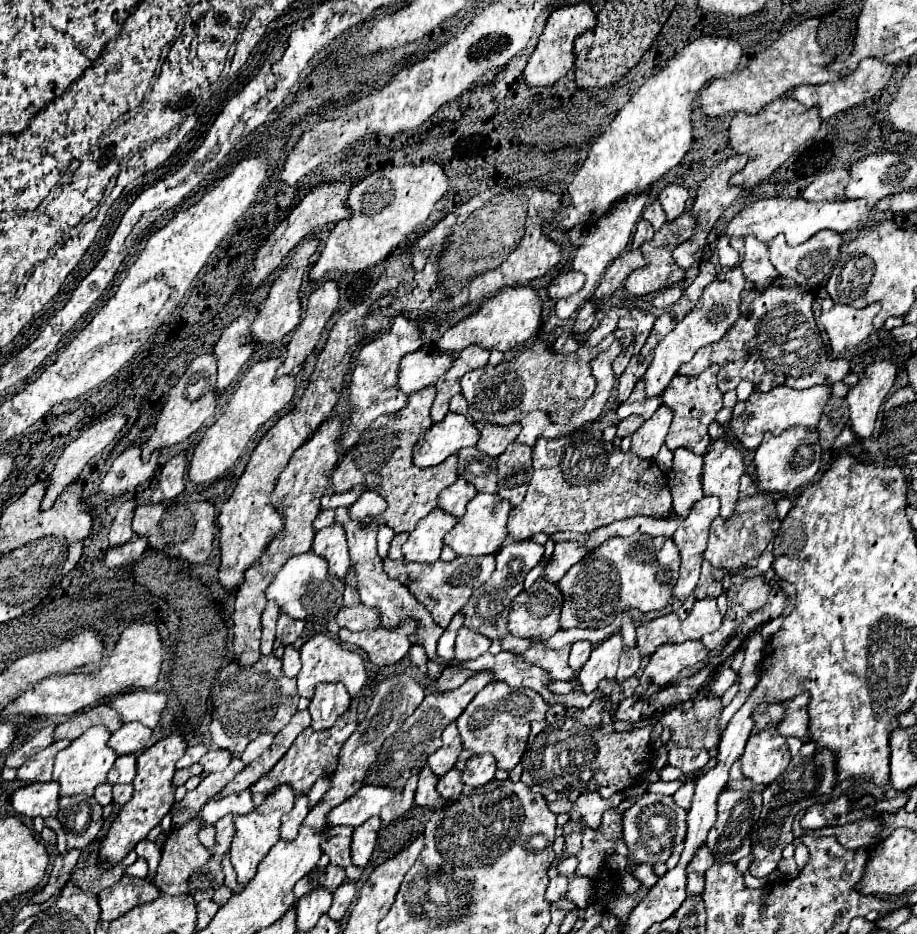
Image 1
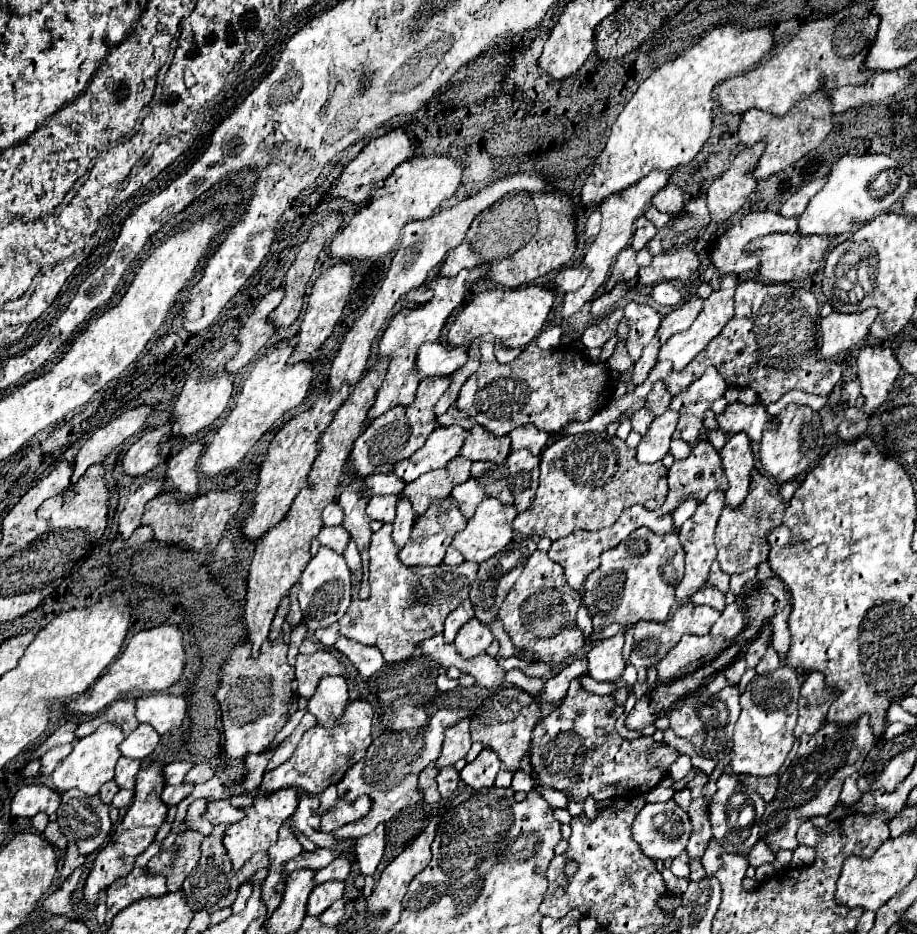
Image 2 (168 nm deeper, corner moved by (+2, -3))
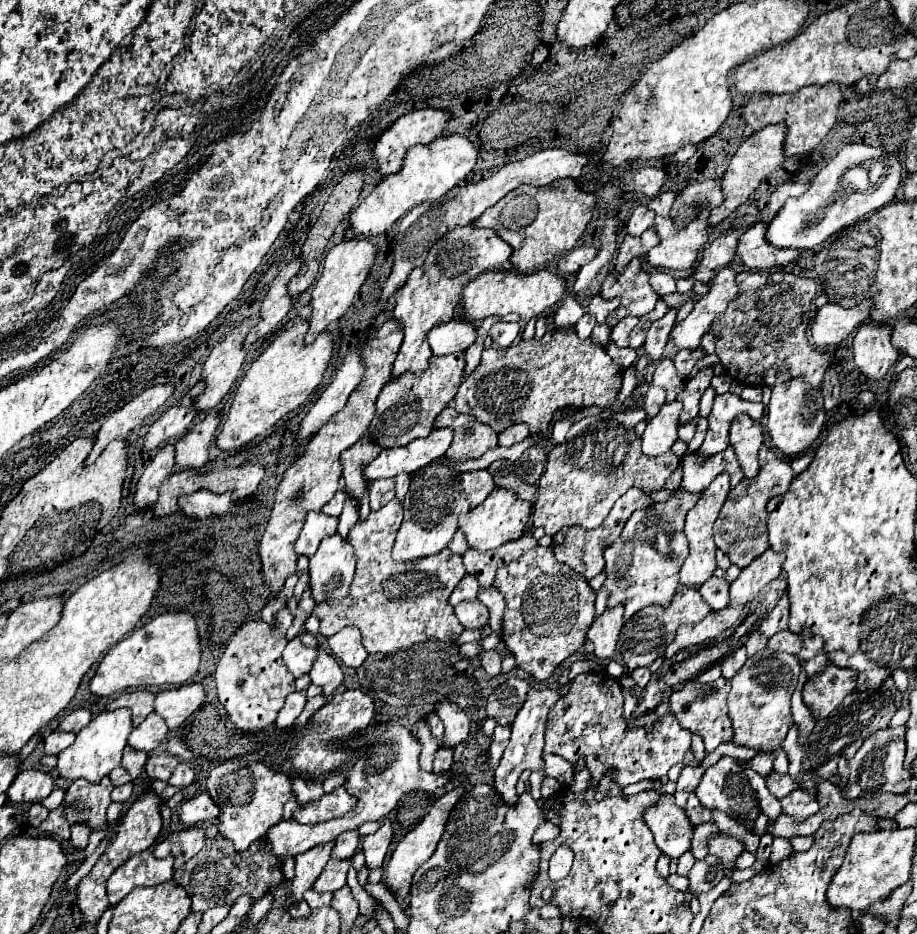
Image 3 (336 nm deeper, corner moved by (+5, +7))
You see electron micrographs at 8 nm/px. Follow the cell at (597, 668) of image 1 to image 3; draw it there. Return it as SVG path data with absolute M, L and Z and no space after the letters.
M621 603L615 607L607 607L599 617L595 617L587 633L587 639L593 641L597 659L601 661L611 659L621 627L623 627L623 605Z

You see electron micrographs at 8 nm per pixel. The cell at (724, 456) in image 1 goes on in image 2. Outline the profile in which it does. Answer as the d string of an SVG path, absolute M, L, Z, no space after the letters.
M744 433L732 435L718 453L720 453L724 475L728 477L728 489L726 489L724 503L726 503L726 507L734 509L748 495L750 471L754 467L750 441Z

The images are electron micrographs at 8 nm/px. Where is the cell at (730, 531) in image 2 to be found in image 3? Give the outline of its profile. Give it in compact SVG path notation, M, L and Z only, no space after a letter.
M777 457L765 463L757 477L743 479L735 489L731 489L717 521L713 527L713 539L717 547L729 555L731 563L737 567L747 567L755 557L759 557L767 547L767 511L765 505L771 497L783 495L789 489L789 483L793 481L795 471L791 469L791 463L787 457Z

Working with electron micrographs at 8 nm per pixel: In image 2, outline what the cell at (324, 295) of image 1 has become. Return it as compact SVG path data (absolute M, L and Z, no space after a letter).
M336 263L334 267L330 267L328 271L324 271L314 287L312 287L312 293L310 293L310 299L308 299L308 309L304 313L304 319L302 319L302 325L300 325L300 333L298 333L298 345L294 347L294 353L290 355L288 363L300 363L300 361L308 361L318 349L320 345L326 341L326 337L330 337L336 321L340 319L342 315L342 309L346 305L346 299L348 299L348 293L350 293L350 285L352 285L352 267L348 263Z

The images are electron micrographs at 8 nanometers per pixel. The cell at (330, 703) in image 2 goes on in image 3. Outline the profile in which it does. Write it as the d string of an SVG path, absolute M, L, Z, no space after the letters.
M321 647L317 653L317 659L309 671L309 677L311 677L311 683L323 687L323 695L327 695L327 697L331 697L343 685L343 671L341 671L339 663L335 661L333 655L329 655Z

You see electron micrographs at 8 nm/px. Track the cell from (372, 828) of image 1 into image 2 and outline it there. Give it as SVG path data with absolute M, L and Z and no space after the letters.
M378 825L372 833L356 841L356 859L362 875L374 875L384 853L384 825Z

